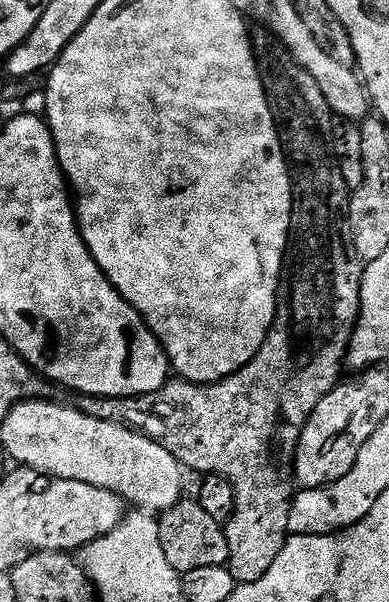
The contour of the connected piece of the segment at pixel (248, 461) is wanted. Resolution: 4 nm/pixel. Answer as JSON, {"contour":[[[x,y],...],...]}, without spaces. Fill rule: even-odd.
{"contour":[[[256,28],[251,31],[250,37],[252,39],[252,48],[256,52],[256,65],[260,67],[260,78],[264,81],[264,91],[268,97],[272,115],[276,117],[276,124],[280,128],[280,142],[284,145],[284,154],[288,158],[288,164],[292,172],[292,233],[290,235],[290,274],[292,270],[292,287],[288,290],[288,307],[286,307],[285,310],[283,307],[283,309],[277,313],[276,321],[273,322],[270,332],[266,336],[263,348],[256,353],[256,358],[250,360],[250,364],[243,366],[237,374],[232,374],[229,378],[225,378],[223,382],[201,384],[199,382],[169,380],[165,382],[162,390],[154,392],[153,394],[140,394],[136,398],[97,398],[95,396],[80,396],[77,397],[74,402],[76,409],[81,410],[86,416],[94,416],[94,420],[106,420],[110,424],[118,424],[119,426],[125,425],[131,429],[137,430],[139,434],[145,434],[150,440],[162,444],[162,448],[166,448],[166,452],[170,452],[170,456],[174,456],[180,461],[181,466],[187,468],[189,471],[197,470],[197,475],[200,476],[205,474],[217,474],[218,476],[230,480],[230,484],[236,493],[236,514],[226,524],[228,543],[230,544],[230,556],[228,557],[227,567],[230,573],[235,576],[237,583],[240,584],[262,580],[262,576],[266,576],[266,572],[270,572],[274,560],[278,560],[278,556],[282,552],[286,540],[290,537],[288,532],[290,508],[292,507],[293,498],[295,498],[298,493],[298,487],[294,481],[296,477],[296,449],[298,448],[300,437],[312,413],[318,408],[318,404],[322,404],[322,400],[325,396],[341,381],[342,375],[340,375],[340,373],[345,373],[348,345],[352,339],[356,322],[360,318],[360,279],[362,277],[362,263],[360,259],[356,257],[352,230],[348,227],[348,200],[350,191],[346,180],[342,176],[342,168],[338,164],[338,160],[332,151],[332,119],[334,115],[330,104],[326,104],[326,96],[322,96],[322,88],[318,88],[314,76],[310,76],[310,72],[306,72],[306,68],[302,68],[302,64],[298,64],[298,60],[294,60],[294,56],[290,56],[290,52],[275,36],[269,34],[268,31],[263,28]]]}

